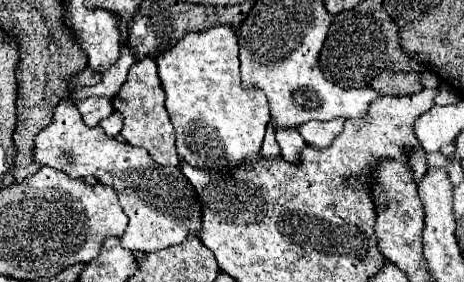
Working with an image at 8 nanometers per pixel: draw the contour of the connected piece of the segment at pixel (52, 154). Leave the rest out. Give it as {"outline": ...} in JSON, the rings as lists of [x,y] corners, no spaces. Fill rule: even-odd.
{"outline":[[[89,67],[71,77],[69,97],[55,107],[51,123],[35,137],[35,163],[55,167],[57,171],[67,173],[71,179],[93,177],[97,183],[113,187],[119,195],[119,203],[125,215],[129,217],[127,229],[121,235],[121,243],[129,251],[159,251],[183,243],[189,233],[197,235],[199,201],[179,167],[159,165],[143,149],[111,139],[101,127],[87,127],[83,123],[73,100],[83,87],[97,85],[99,81],[101,75]]]}

